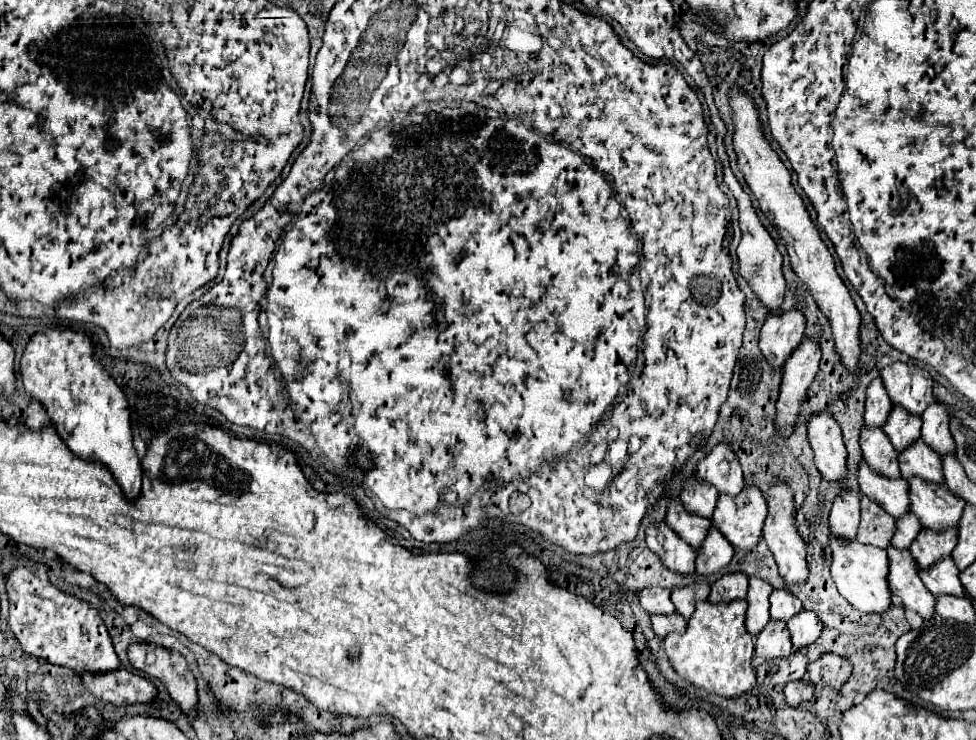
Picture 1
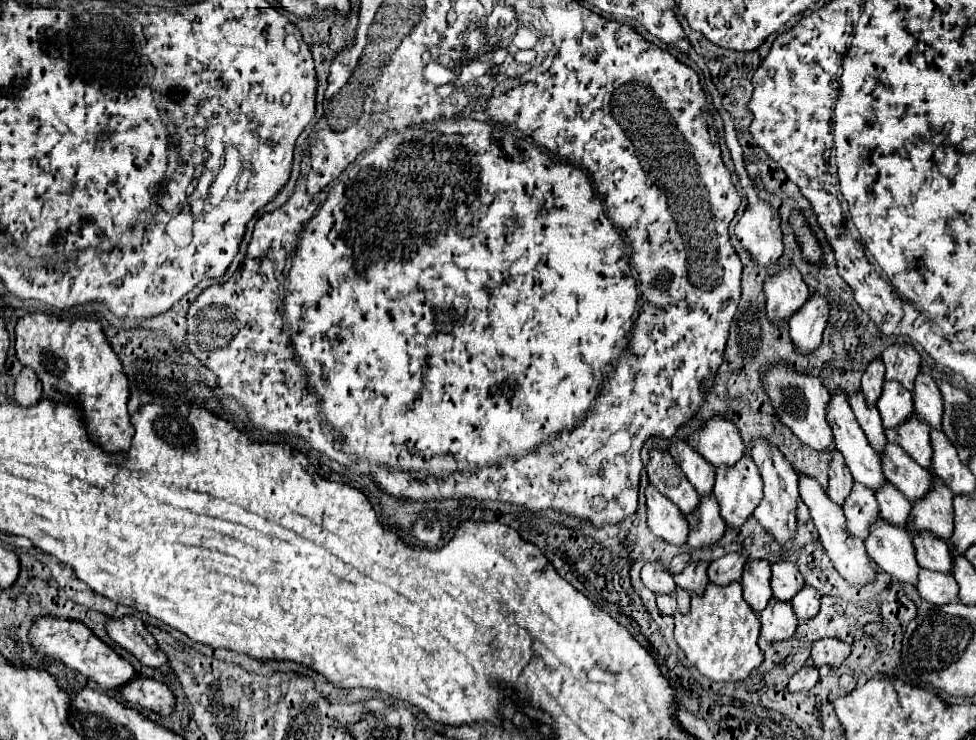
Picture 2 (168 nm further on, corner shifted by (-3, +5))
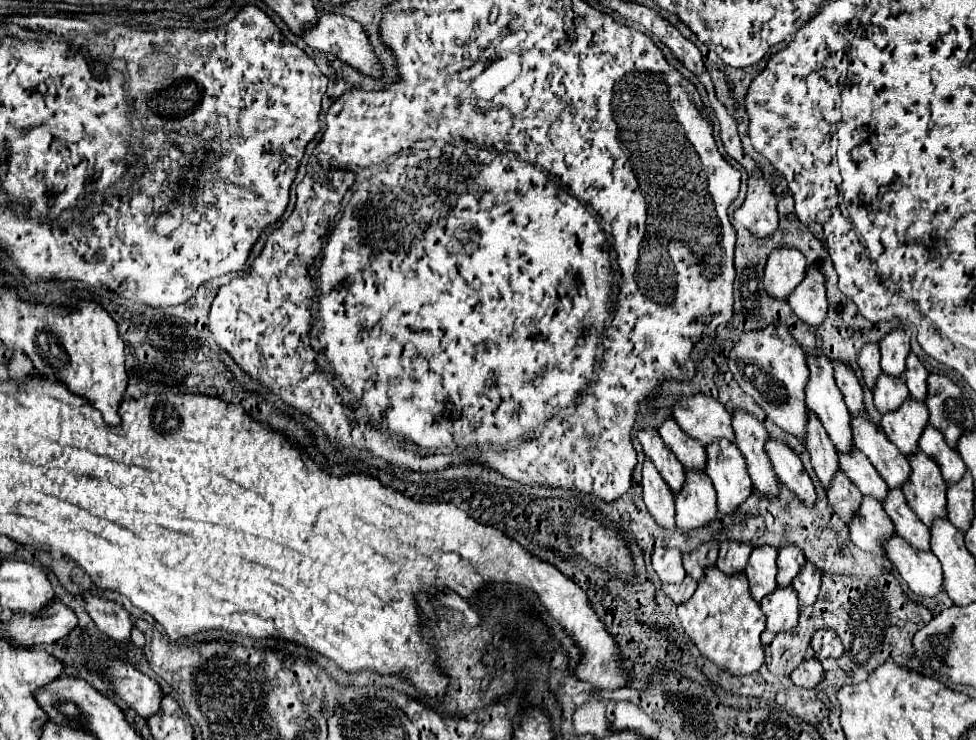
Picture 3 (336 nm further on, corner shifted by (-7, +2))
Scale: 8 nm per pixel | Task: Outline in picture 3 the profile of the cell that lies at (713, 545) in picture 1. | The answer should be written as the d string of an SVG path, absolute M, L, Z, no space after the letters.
M685 469L685 489L675 495L675 521L679 529L699 529L717 515L715 489L705 473Z

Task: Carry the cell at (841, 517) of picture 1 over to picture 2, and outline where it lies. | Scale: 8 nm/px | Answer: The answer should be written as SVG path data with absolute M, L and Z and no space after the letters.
M839 452L833 454L833 460L829 464L829 488L827 488L827 496L843 506L845 498L849 496L849 490L853 490L853 476L849 474L849 468L843 462L843 456Z

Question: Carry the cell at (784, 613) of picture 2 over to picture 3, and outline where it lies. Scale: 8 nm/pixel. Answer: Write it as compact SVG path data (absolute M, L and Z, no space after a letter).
M789 585L789 589L777 587L775 593L769 593L761 599L761 609L767 615L767 629L773 633L789 631L797 625L799 619L799 605L797 593Z

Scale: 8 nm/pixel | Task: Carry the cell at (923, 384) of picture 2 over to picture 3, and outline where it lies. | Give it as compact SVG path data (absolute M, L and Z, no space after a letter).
M909 353L907 363L905 363L903 379L905 379L905 385L909 387L911 397L917 399L917 401L925 401L925 395L927 395L927 375L929 373L923 367L923 363L917 359L917 355Z

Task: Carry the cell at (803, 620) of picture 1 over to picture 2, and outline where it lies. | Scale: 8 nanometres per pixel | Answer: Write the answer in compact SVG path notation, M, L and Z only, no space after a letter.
M803 586L791 600L793 604L793 612L799 620L809 620L817 616L817 610L821 606L821 594L817 594L817 590L813 590L811 586Z

